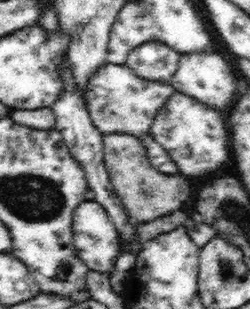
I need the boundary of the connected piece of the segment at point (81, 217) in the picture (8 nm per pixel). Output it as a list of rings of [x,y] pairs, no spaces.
[[[85,201],[75,210],[72,230],[73,246],[78,258],[86,263],[92,271],[109,275],[115,270],[115,262],[121,253],[120,236],[107,211],[97,201]]]

